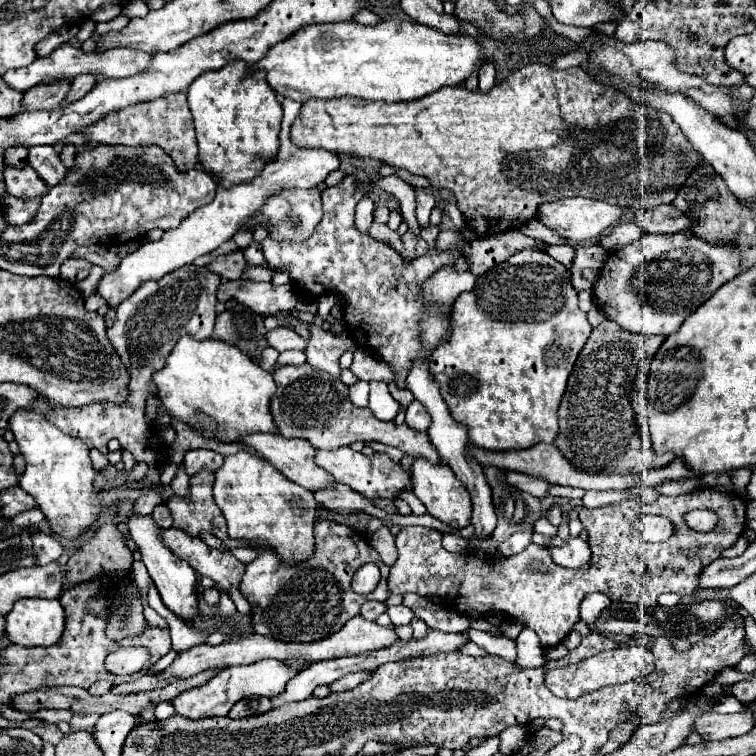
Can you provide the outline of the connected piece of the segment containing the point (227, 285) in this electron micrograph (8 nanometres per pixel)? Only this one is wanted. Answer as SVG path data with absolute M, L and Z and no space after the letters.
M242 280L222 282L218 300L226 302L232 296L262 316L292 310L298 302L298 294L292 284L276 286L272 282L250 282L250 280L248 282L242 282Z

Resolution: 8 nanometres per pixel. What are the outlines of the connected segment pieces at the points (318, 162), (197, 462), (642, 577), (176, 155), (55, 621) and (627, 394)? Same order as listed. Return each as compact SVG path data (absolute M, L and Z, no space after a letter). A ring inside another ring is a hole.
M286 98L282 102L284 118L282 118L282 130L280 130L280 154L284 156L284 160L266 164L264 170L250 182L242 182L242 184L224 188L222 180L220 180L216 198L210 204L200 206L178 228L166 230L160 240L154 240L154 242L146 240L138 250L128 254L114 272L106 272L102 276L102 280L98 284L98 294L108 302L110 308L116 308L120 302L124 302L128 296L132 296L134 290L140 288L140 284L144 284L148 280L160 280L168 272L172 272L184 264L192 264L204 252L212 252L212 248L218 248L220 244L230 240L240 230L240 226L244 226L266 204L268 196L274 196L284 188L314 188L332 170L338 168L336 154L332 154L328 150L298 148L290 142L292 118L298 116L300 106L302 106L300 102L294 102L290 98Z
M198 448L198 450L188 450L186 452L183 465L190 477L192 474L196 474L198 470L210 470L210 472L214 472L216 468L220 468L222 460L224 460L224 456L220 456L218 452Z
M704 488L704 490L682 494L676 498L674 496L660 496L652 506L644 504L638 498L630 498L630 500L622 500L614 506L602 506L596 509L583 507L578 518L588 533L588 544L592 548L592 558L582 568L558 566L550 558L550 550L546 546L538 546L538 544L530 544L524 552L520 552L516 556L502 558L502 560L480 558L476 552L454 554L442 546L442 534L438 530L424 528L424 526L404 526L396 536L398 560L390 568L390 578L388 578L390 592L392 594L416 592L420 596L428 596L428 594L438 596L438 598L442 598L444 606L448 606L460 614L466 614L468 618L484 618L488 614L504 614L506 618L520 622L524 628L532 628L540 638L542 650L548 652L554 646L558 646L566 638L566 634L574 628L574 622L578 622L580 602L590 592L608 594L612 602L632 602L632 604L644 602L644 598L648 598L648 596L658 598L664 592L676 592L680 596L692 594L696 590L696 576L702 572L702 568L708 566L710 562L714 562L720 556L722 548L734 546L740 532L744 532L744 528L746 528L746 504L742 502L742 498L736 492L718 492L718 490ZM696 508L712 510L718 514L720 520L718 520L714 530L696 532L686 524L684 516ZM642 514L662 514L666 518L672 518L676 532L672 534L672 538L668 538L662 544L650 544L650 542L642 540L642 536L636 528L638 518ZM530 558L542 560L548 566L548 574L528 574L524 564Z
M184 92L164 96L164 100L152 100L152 104L136 104L132 108L124 108L124 112L116 112L100 120L100 124L92 124L92 128L84 128L84 134L88 136L90 146L92 144L126 144L126 146L156 144L172 156L176 168L188 170L196 166L198 146Z
M22 598L6 616L6 634L20 646L52 646L64 630L64 610L58 600Z
M604 320L592 330L570 374L566 394L558 410L560 434L554 442L578 468L594 468L604 472L644 472L644 468L660 468L674 460L672 452L652 452L648 440L642 436L642 426L638 424L632 404L638 370L642 364L654 360L664 340L664 334L634 334L620 328L612 320Z

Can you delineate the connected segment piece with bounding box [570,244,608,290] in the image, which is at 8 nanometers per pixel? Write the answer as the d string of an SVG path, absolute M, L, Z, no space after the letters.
M578 246L576 248L576 256L572 262L572 284L576 290L584 290L584 288L592 288L592 284L582 276L584 268L602 268L604 260L606 260L608 252L602 246Z

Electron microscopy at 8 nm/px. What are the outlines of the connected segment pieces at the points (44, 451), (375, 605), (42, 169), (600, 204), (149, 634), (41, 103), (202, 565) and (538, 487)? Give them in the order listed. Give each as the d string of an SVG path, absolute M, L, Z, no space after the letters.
M16 410L8 420L8 428L26 460L24 474L20 476L20 488L36 498L38 508L48 518L52 530L64 538L76 538L96 520L102 504L100 496L94 492L94 476L88 446L74 440L72 436L60 432L50 420L34 410Z
M364 602L360 616L366 620L376 620L382 612L386 612L386 604L384 602Z
M32 146L28 148L28 164L36 170L40 178L48 186L58 184L64 176L66 166L60 162L60 154L54 150L54 146Z
M572 196L572 198L562 198L562 200L556 200L550 204L542 204L540 212L538 212L540 222L544 222L548 228L560 232L564 238L568 238L572 242L582 242L582 240L600 236L608 228L616 226L622 216L624 216L622 206L610 204L610 202L598 200L598 198L584 198L584 196Z
M146 624L142 634L124 638L120 644L122 646L146 646L152 652L150 664L156 664L164 654L168 654L168 650L172 650L170 632L166 628L158 628L158 626L152 626L152 624Z
M56 80L54 84L36 84L24 94L22 108L28 108L28 110L58 108L64 102L70 88L72 88L70 80Z
M176 528L164 530L162 536L172 552L186 560L198 574L210 578L224 594L230 592L230 586L240 586L246 566L230 552L220 552L202 540L192 540L192 536L184 536Z
M508 472L506 480L508 480L508 484L512 484L512 486L516 486L516 488L520 488L520 490L532 494L532 496L538 496L538 498L546 496L550 492L550 486L552 486L550 482L546 482L542 478L528 476L528 474L522 474L522 472Z

